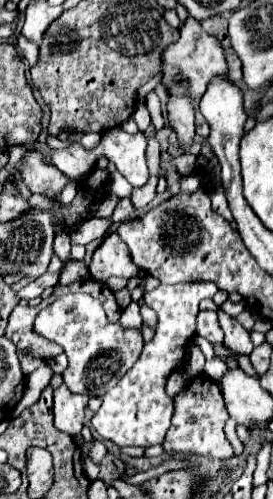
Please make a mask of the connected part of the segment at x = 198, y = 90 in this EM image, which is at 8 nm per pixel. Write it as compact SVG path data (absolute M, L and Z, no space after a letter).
M187 18L187 22L181 24L179 32L181 32L181 38L163 52L163 68L161 68L163 84L167 84L165 90L169 94L175 94L175 96L189 94L195 100L199 100L215 76L227 76L229 72L227 60L225 60L219 40L215 36L209 36L197 20Z

